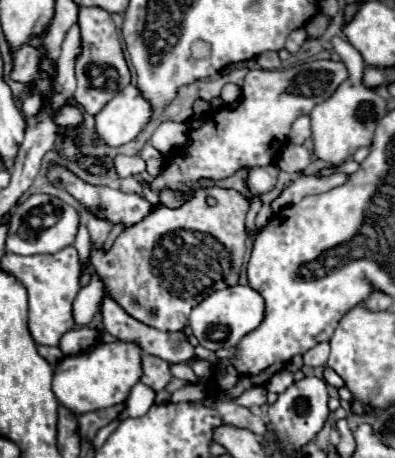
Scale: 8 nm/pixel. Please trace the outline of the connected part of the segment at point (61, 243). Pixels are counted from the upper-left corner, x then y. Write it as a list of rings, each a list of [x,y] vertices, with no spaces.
[[[33,194],[11,210],[11,222],[7,232],[7,252],[31,256],[31,254],[53,254],[73,244],[79,228],[79,214],[73,206],[51,194]]]

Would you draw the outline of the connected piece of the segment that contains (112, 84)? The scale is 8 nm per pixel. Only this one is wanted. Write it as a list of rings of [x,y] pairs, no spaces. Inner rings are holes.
[[[79,6],[77,24],[83,36],[83,52],[79,54],[79,60],[75,60],[77,90],[73,94],[73,102],[79,104],[87,114],[97,114],[113,96],[117,96],[129,84],[131,74],[123,56],[115,22],[105,8]]]

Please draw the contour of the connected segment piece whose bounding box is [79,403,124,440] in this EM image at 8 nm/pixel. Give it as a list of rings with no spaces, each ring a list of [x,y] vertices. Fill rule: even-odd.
[[[122,403],[79,416],[79,432],[83,438],[93,438],[101,426],[110,423],[123,410]]]

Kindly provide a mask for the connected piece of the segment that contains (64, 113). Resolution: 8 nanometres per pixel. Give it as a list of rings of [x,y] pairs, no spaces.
[[[75,104],[59,108],[59,112],[57,112],[57,116],[55,116],[55,122],[57,122],[57,126],[61,128],[59,132],[63,132],[65,128],[79,126],[81,120],[83,120],[83,112],[81,112],[81,108],[75,106]]]

